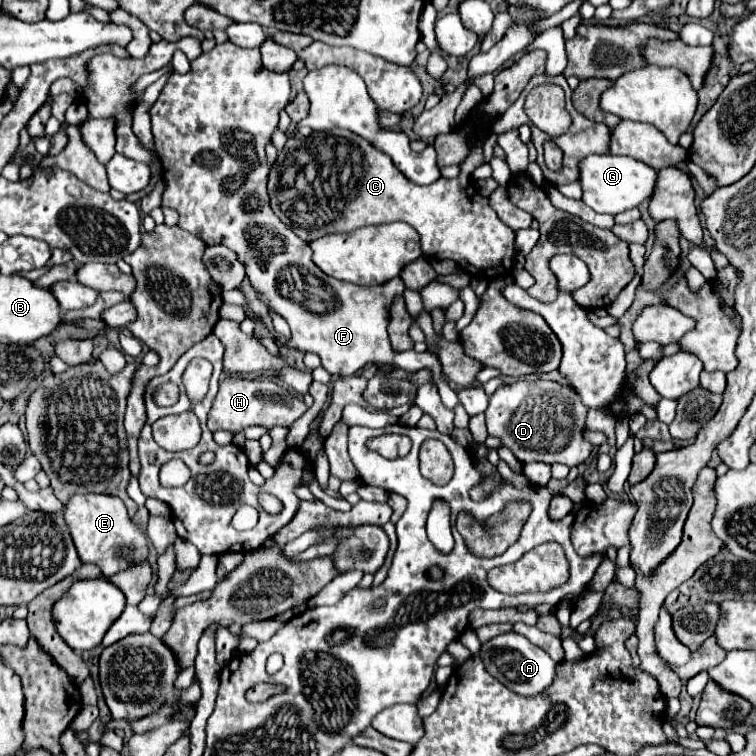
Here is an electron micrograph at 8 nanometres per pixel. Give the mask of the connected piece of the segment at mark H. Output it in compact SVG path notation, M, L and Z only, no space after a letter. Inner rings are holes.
M226 376L220 382L220 390L216 394L214 406L208 416L208 428L212 432L216 430L230 430L230 432L240 432L248 426L290 426L294 420L298 420L306 412L306 404L292 396L284 386L274 384L270 380L246 380L238 376Z

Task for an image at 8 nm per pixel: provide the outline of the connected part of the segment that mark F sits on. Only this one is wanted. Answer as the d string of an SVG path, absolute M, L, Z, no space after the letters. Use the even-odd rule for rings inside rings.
M230 42L216 44L208 54L192 60L192 68L184 76L172 74L158 100L148 110L154 148L162 158L166 180L162 206L176 208L180 214L178 224L184 230L188 228L188 232L204 240L208 246L224 244L240 256L240 260L246 264L246 276L250 278L254 290L262 296L268 296L268 306L272 306L272 310L288 322L292 332L290 348L316 352L322 360L322 366L332 376L352 376L366 364L392 364L394 368L406 368L408 372L428 368L434 372L434 384L438 386L443 404L448 408L456 408L458 396L442 378L442 364L433 353L428 350L422 353L415 350L394 352L390 346L386 326L390 318L390 304L404 292L402 278L392 278L380 286L356 286L322 274L320 268L312 262L310 246L294 232L290 232L290 228L286 228L272 212L266 188L268 180L264 178L264 174L270 174L270 166L266 162L266 144L272 140L272 134L278 126L278 114L288 104L288 100L288 74L278 74L264 68L260 50L238 48ZM244 174L252 174L252 180L246 180Z

